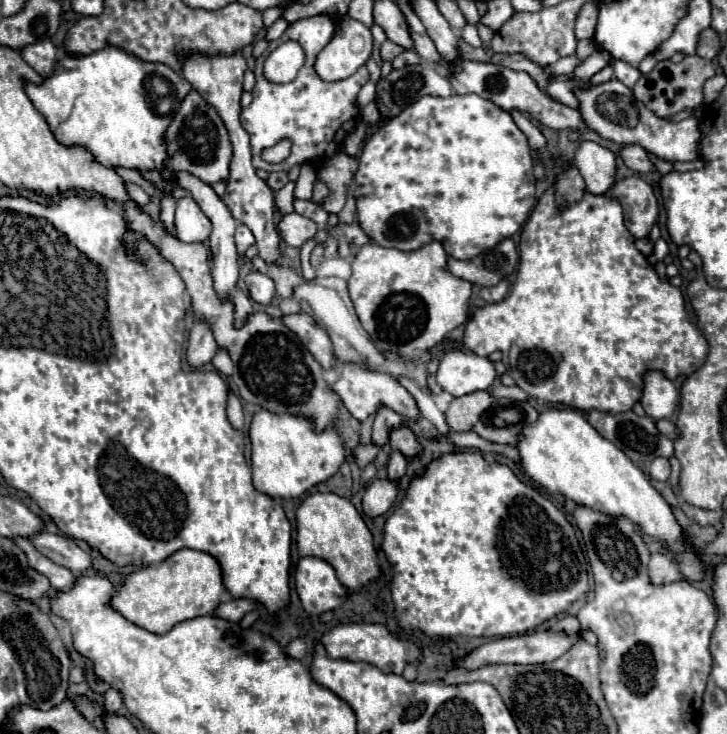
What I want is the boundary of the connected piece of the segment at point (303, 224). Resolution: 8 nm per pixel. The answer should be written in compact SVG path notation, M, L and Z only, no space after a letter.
M289 213L281 219L279 223L279 231L281 237L285 239L287 245L291 247L301 247L305 241L313 239L317 233L317 225L315 221L299 215L299 213Z

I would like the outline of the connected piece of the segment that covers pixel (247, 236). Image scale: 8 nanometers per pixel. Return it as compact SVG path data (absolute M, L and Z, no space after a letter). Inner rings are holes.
M243 223L237 225L237 231L235 231L235 245L237 245L237 253L239 255L245 255L245 251L255 243L255 237L251 233L251 229Z

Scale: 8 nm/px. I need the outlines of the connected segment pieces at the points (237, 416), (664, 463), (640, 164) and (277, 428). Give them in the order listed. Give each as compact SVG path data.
M229 393L229 403L227 403L227 417L229 417L229 423L235 427L235 429L241 429L243 427L243 407L241 407L241 401L235 393Z
M657 457L649 467L649 475L655 481L667 481L669 473L671 473L671 465L669 465L669 459L665 457Z
M635 143L633 145L623 145L621 147L621 159L629 169L633 169L637 173L653 171L653 165L647 157L647 151L641 145L635 145Z
M259 411L251 421L249 439L253 485L259 493L269 497L301 497L311 487L333 477L345 459L343 441L337 431L327 429L323 433L315 433L313 425L297 415L273 415L269 411Z

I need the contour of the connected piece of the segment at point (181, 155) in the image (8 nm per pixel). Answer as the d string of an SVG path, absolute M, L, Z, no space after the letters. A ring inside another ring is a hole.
M191 91L181 103L181 109L173 117L165 133L165 141L167 141L167 153L169 153L167 165L173 171L189 171L209 185L217 181L225 181L229 171L229 157L231 157L227 129L219 119L217 111L197 91Z

